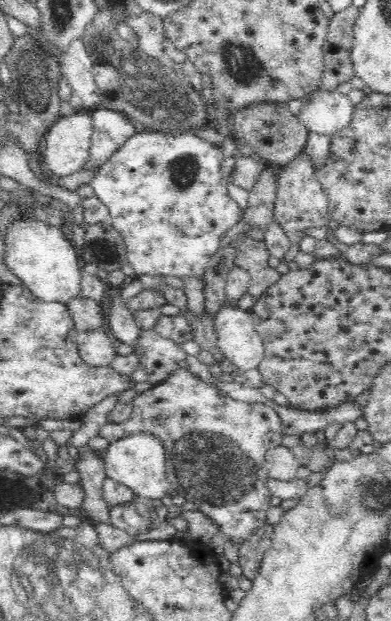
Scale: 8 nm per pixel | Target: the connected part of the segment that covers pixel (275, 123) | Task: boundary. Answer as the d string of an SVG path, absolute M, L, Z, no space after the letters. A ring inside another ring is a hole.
M261 102L232 112L235 138L251 149L254 157L266 164L287 166L306 150L309 140L308 129L291 114L285 103Z

